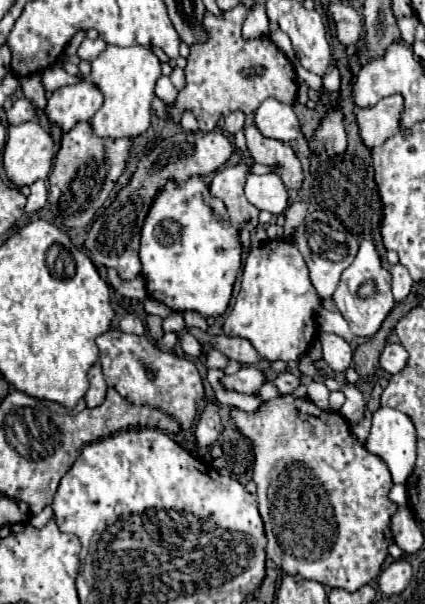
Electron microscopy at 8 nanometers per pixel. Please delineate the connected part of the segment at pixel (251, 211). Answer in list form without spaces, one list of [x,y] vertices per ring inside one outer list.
[[[235,164],[219,170],[209,188],[211,194],[221,198],[229,210],[229,220],[237,230],[255,230],[257,228],[257,216],[259,210],[247,202],[245,198],[245,178],[251,174],[251,168],[247,164]]]

